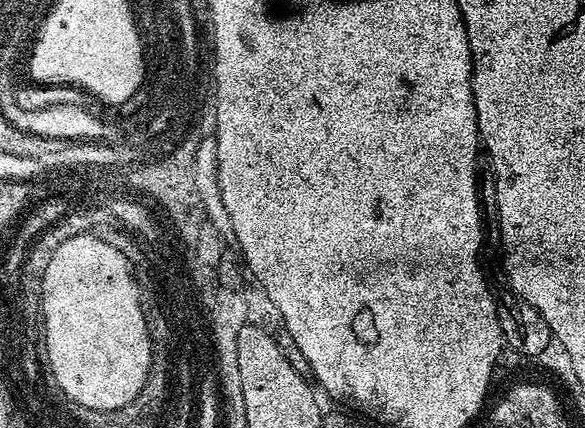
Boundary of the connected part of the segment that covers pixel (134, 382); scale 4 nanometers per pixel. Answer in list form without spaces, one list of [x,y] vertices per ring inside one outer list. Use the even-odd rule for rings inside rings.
[[[103,235],[97,240],[65,242],[64,248],[57,251],[56,261],[48,268],[47,289],[49,291],[49,317],[47,321],[50,362],[56,367],[57,377],[63,383],[63,389],[76,400],[84,400],[91,408],[116,408],[124,404],[124,400],[132,400],[136,396],[136,388],[144,381],[144,368],[148,368],[148,336],[144,336],[144,320],[140,320],[140,308],[136,308],[136,288],[132,288],[132,276],[129,276],[128,264],[123,263],[125,254],[123,247],[115,248]]]

